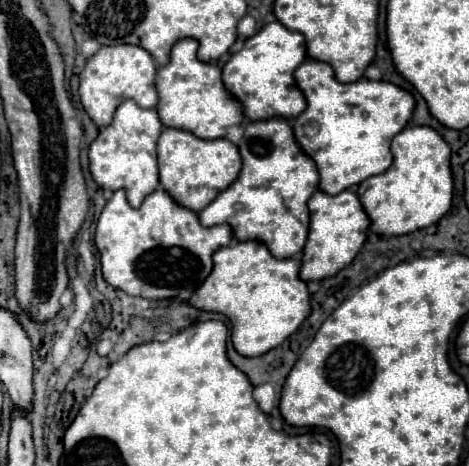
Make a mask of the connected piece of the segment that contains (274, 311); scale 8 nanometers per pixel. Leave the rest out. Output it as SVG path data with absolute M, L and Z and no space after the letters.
M234 242L214 252L214 268L200 288L192 292L188 304L224 314L232 324L232 344L240 356L254 358L280 346L310 312L310 294L298 278L296 258L278 260L262 242Z

